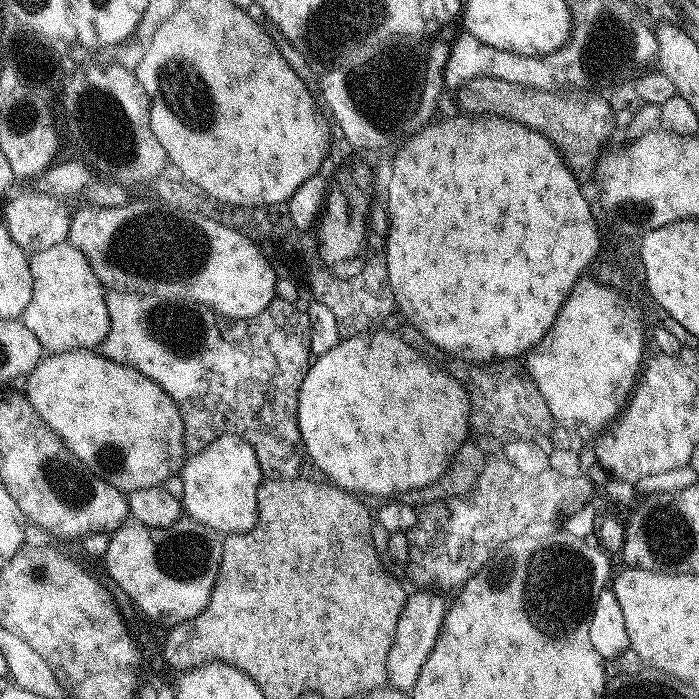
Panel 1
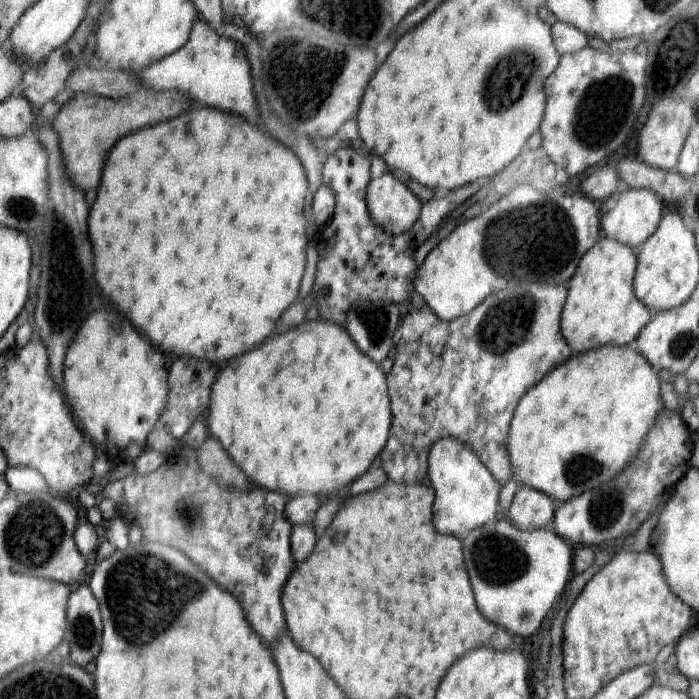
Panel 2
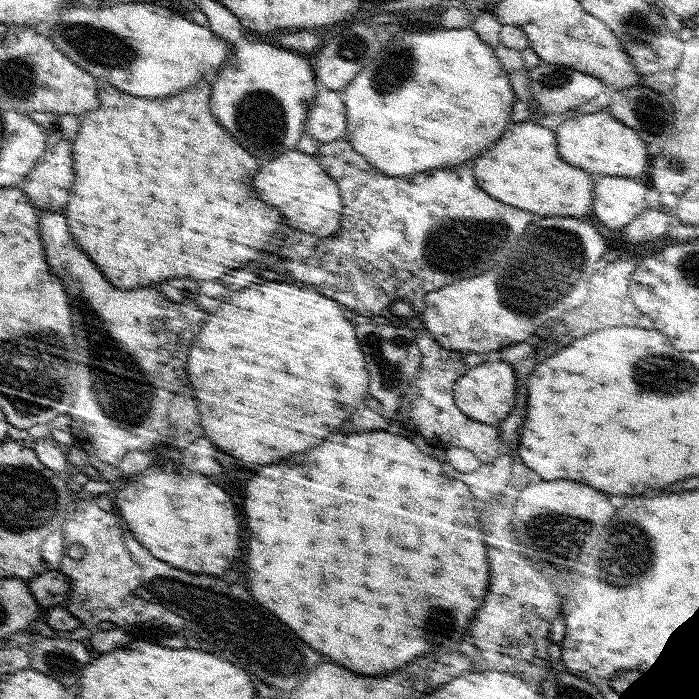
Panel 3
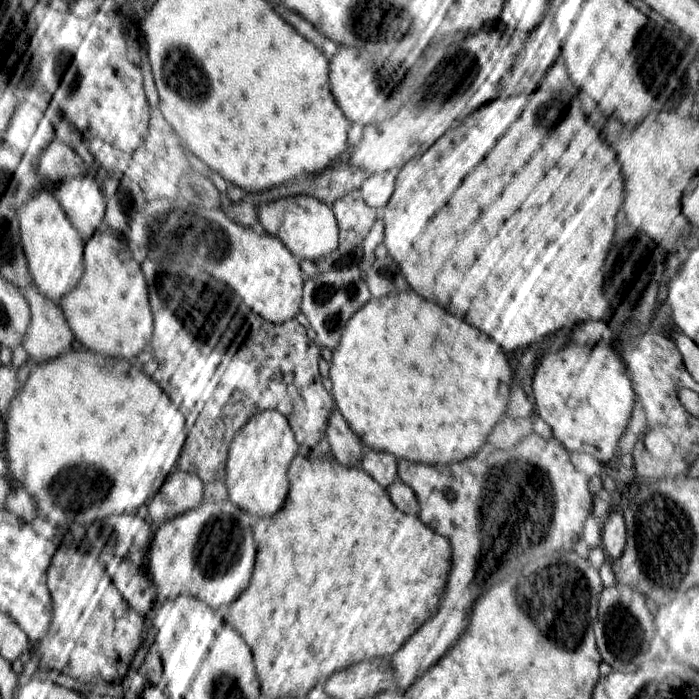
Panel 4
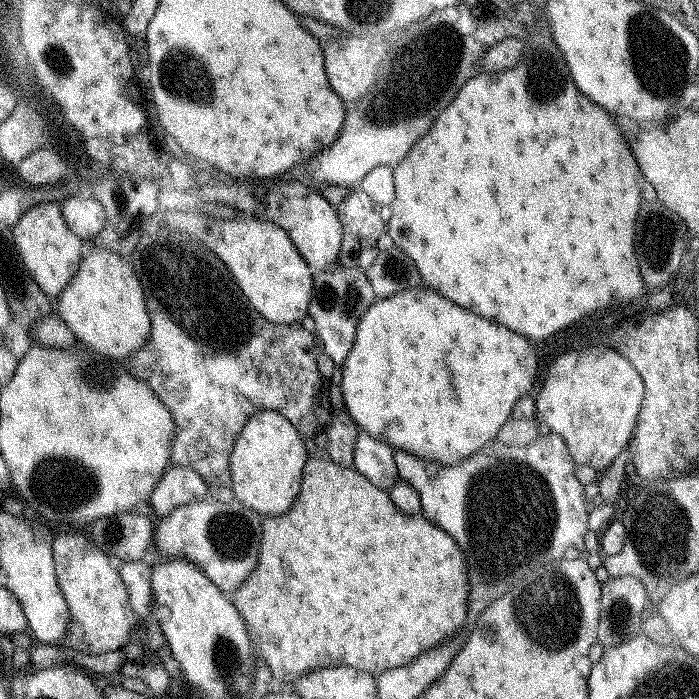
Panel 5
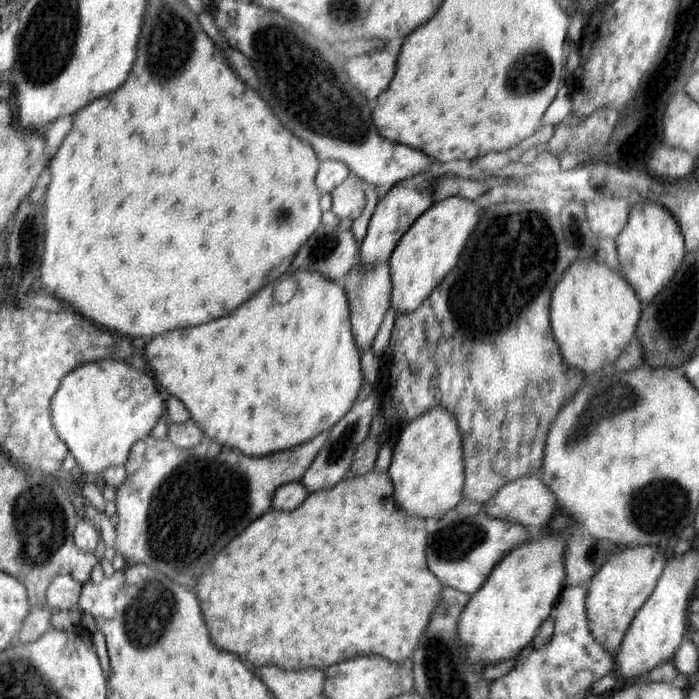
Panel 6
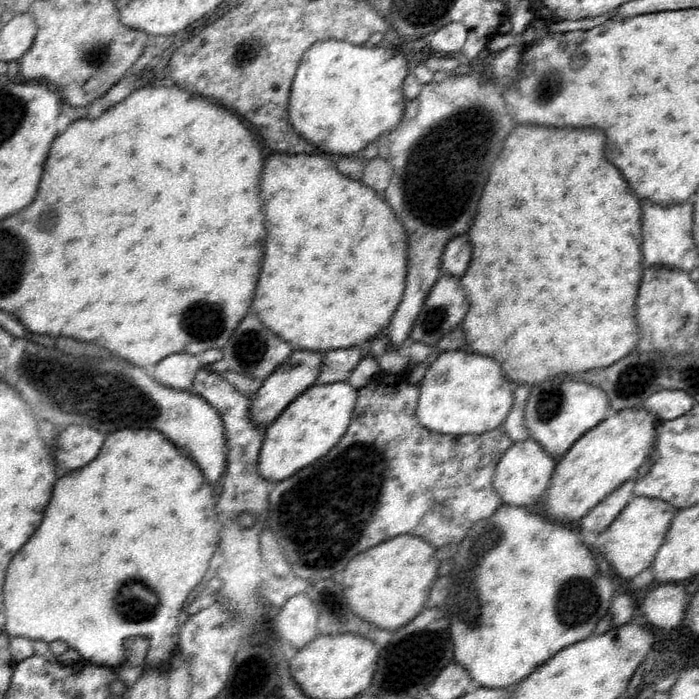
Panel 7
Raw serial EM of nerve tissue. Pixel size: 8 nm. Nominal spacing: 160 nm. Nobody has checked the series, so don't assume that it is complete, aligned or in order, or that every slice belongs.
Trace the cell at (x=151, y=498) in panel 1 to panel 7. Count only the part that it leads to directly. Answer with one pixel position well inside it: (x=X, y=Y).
(x=523, y=473)

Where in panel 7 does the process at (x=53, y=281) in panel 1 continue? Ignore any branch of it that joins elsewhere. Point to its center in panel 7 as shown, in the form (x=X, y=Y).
(x=387, y=585)

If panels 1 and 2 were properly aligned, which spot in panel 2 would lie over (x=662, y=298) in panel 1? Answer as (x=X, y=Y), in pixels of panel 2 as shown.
(x=26, y=305)

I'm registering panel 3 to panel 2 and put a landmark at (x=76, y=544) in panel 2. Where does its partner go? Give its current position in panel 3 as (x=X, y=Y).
(x=34, y=463)

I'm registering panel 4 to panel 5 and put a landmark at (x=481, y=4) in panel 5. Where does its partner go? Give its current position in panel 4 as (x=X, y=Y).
(x=503, y=19)

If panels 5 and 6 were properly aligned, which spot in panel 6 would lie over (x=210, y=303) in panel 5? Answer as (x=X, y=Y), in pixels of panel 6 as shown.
(x=493, y=279)

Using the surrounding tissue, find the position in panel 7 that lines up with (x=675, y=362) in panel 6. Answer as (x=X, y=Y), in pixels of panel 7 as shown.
(x=443, y=657)

